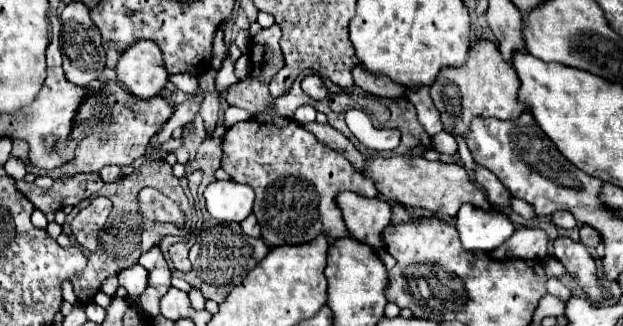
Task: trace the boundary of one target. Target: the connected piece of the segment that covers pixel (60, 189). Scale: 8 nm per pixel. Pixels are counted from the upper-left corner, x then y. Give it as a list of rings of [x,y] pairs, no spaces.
[[[77,173],[57,179],[49,189],[41,189],[27,181],[17,181],[17,187],[35,205],[35,209],[49,213],[67,205],[79,205],[83,199],[95,197],[103,187],[103,181],[97,173]]]

